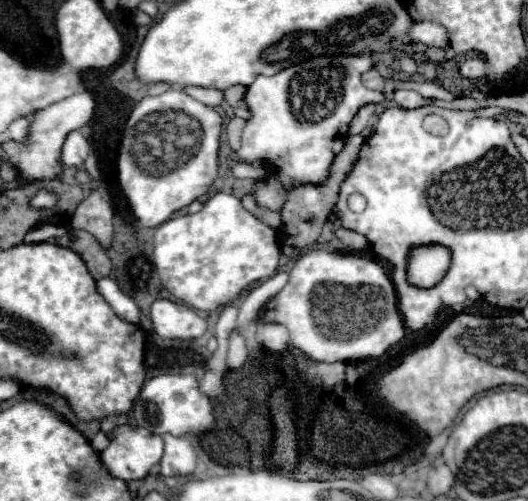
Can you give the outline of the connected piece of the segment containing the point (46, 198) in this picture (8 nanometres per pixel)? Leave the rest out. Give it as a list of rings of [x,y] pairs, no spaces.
[[[42,189],[42,191],[38,191],[38,193],[34,195],[34,199],[32,199],[32,207],[54,207],[56,201],[58,201],[58,197],[56,197],[54,193]]]

